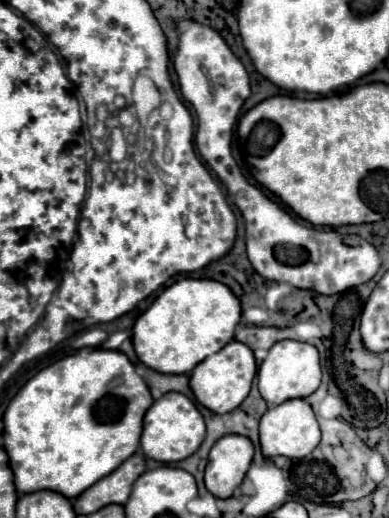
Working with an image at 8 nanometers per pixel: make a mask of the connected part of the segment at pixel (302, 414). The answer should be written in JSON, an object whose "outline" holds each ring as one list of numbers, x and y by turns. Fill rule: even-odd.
{"outline":[[289,399,265,411,259,423,259,437,265,457,283,455,289,459,303,459,303,455,309,455,317,447,321,439,321,431,311,405,305,399]]}

